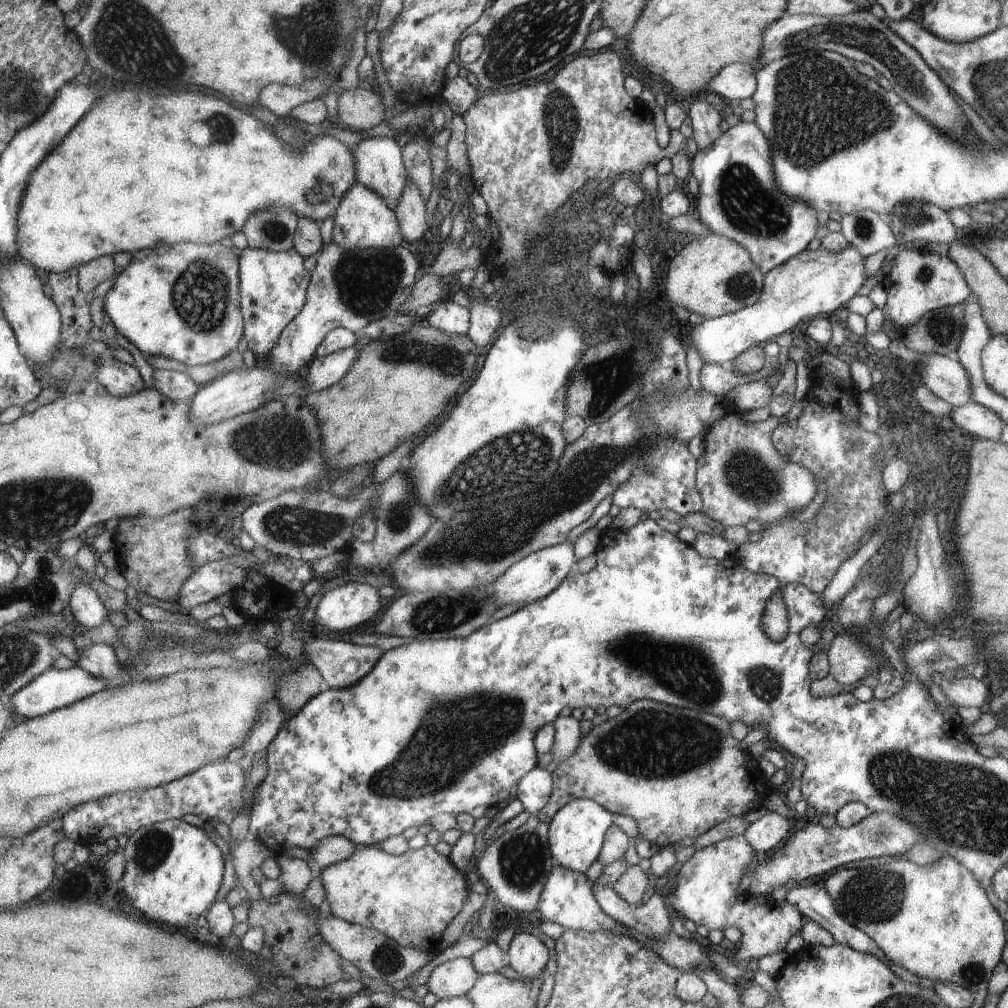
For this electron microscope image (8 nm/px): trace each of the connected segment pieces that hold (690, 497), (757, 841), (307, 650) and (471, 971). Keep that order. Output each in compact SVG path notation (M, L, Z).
M668 438L664 440L666 446L656 448L654 451L644 453L632 469L629 479L622 483L610 496L610 504L619 506L620 509L636 507L645 512L667 508L681 516L703 510L703 497L696 490L696 458L690 454L688 446L679 438L674 442Z
M770 812L750 823L743 835L757 854L770 854L770 850L788 836L788 830L788 820L778 813Z
M312 637L303 642L304 654L316 668L316 673L323 676L332 688L346 688L352 683L358 682L366 676L370 669L378 662L384 652L383 648L372 645L356 646L351 642L338 641L335 639L322 639Z
M458 957L435 967L426 985L439 1000L461 997L475 986L480 975L468 957Z

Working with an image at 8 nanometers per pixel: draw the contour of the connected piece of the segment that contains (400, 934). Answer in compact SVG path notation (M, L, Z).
M432 845L408 849L402 855L390 855L372 846L362 847L347 859L325 866L321 870L325 899L330 904L331 914L337 919L356 923L386 933L388 938L398 941L403 947L412 947L422 952L434 953L442 933L460 910L462 910L468 882L456 870L450 857L444 858Z

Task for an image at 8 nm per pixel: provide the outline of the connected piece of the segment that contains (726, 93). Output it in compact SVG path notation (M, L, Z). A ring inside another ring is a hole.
M732 63L714 76L708 85L730 106L754 94L757 73L750 63Z

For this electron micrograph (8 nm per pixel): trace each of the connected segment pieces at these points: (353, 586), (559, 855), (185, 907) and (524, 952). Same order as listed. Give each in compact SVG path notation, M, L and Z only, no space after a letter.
M348 582L324 594L316 607L314 622L330 630L346 630L370 620L381 609L380 604L376 587Z
M574 799L549 822L549 847L557 864L585 873L598 858L607 831L613 825L611 812L592 799Z
M180 819L158 821L131 834L127 847L123 850L127 856L127 869L122 882L128 890L128 896L132 898L132 906L140 910L148 920L160 922L164 926L184 928L194 920L194 916L210 908L222 884L224 856L208 835L205 830Z
M528 933L515 934L506 953L509 966L522 979L534 979L542 975L542 968L548 964L550 950L536 936Z

